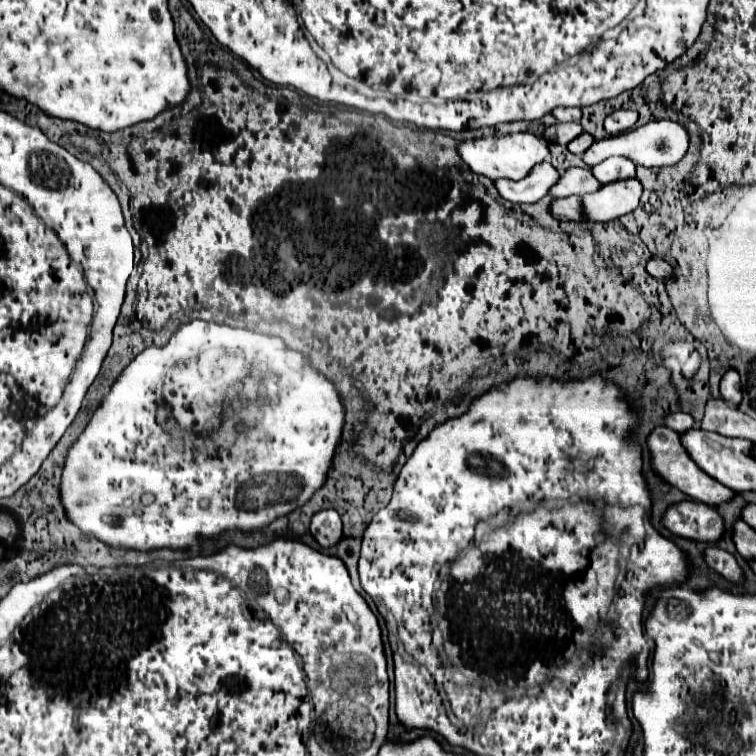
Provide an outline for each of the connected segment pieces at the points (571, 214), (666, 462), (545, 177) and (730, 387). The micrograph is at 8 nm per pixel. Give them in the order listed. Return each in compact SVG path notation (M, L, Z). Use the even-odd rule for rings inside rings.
M556 198L550 204L550 214L558 220L582 220L582 208L580 208L580 198Z
M658 426L650 432L648 436L648 450L650 450L650 462L652 462L652 470L664 480L668 482L670 486L682 490L686 496L694 498L694 500L700 500L704 504L710 504L710 506L716 506L720 502L726 502L734 496L734 490L730 490L728 486L716 482L712 476L708 476L706 472L702 472L694 462L692 458L686 454L686 450L680 446L680 434L676 434L674 430L666 428L666 426Z
M540 162L540 166L536 166L536 170L532 170L532 174L524 176L522 180L496 178L494 186L498 194L508 202L532 204L548 194L550 186L558 180L558 176L558 170L550 162Z
M728 370L720 382L720 394L730 406L738 406L742 400L742 388L740 388L740 374L736 370Z

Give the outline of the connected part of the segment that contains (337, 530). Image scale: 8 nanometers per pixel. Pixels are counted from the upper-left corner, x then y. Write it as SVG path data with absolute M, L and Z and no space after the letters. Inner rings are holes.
M320 510L310 520L310 532L322 548L334 546L342 536L342 520L336 510Z

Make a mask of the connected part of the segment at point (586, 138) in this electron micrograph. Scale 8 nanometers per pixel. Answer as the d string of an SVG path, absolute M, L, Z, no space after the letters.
M582 132L580 138L576 138L576 140L572 140L572 142L568 144L568 150L574 152L574 154L582 154L592 142L594 142L594 138L592 138L588 132Z

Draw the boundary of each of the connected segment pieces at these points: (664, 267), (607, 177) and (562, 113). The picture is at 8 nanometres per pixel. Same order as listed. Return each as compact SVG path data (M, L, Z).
M650 258L648 264L646 264L646 270L648 270L648 274L652 274L652 276L658 278L658 280L664 280L664 278L672 272L670 264L666 264L666 262L660 260L660 258Z
M606 158L604 162L600 162L592 168L592 174L596 176L596 180L600 184L606 184L612 180L636 176L636 164L628 162L628 158Z
M556 108L556 110L552 110L552 116L558 122L572 122L572 120L578 122L582 112L580 112L580 108Z

